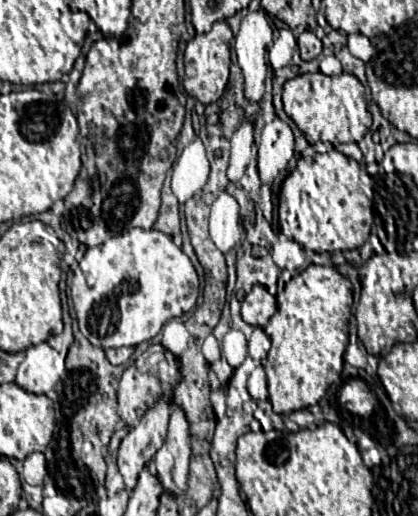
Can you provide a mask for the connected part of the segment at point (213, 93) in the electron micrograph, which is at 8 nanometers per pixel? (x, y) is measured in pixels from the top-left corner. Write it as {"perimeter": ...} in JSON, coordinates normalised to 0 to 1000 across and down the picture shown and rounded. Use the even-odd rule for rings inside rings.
{"perimeter":[[[514,43],[510,54],[490,66],[471,66],[443,93],[443,151],[438,167],[452,186],[486,202],[510,202],[529,190],[543,151],[548,151],[548,81],[557,66],[543,43]]]}

